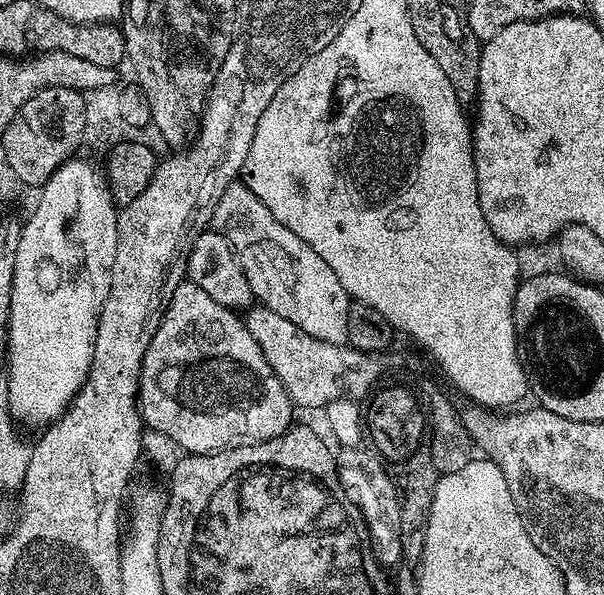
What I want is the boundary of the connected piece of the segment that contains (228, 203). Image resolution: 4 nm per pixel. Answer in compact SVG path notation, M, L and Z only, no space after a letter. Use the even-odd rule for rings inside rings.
M232 183L224 194L220 194L212 228L233 248L246 272L250 291L261 307L280 314L280 318L288 318L288 322L312 338L345 341L351 298L344 286L340 286L340 278L336 278L332 266L328 266L328 262L324 262L308 242L296 238L288 226L278 224L276 218L272 218L272 210L268 210L268 206L264 206L246 184ZM326 295L334 299L334 308L326 308Z

